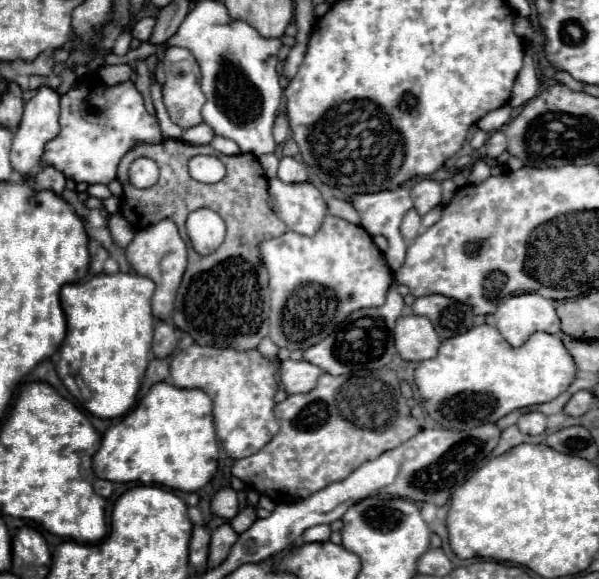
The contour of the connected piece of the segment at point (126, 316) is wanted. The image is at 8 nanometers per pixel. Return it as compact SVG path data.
M116 273L116 275L92 275L82 283L64 285L60 293L62 309L66 313L66 339L60 349L60 361L56 365L58 377L64 381L68 391L84 405L86 411L90 411L96 417L102 419L116 419L126 415L138 395L148 355L150 355L150 343L152 343L152 327L154 327L154 315L152 315L152 295L154 295L154 281L148 277L140 277L134 273Z

